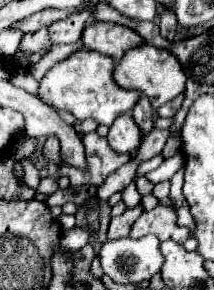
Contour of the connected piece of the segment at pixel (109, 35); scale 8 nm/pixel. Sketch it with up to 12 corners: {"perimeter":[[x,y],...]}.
{"perimeter":[[110,22],[88,24],[86,48],[118,60],[142,44],[134,30]]}

